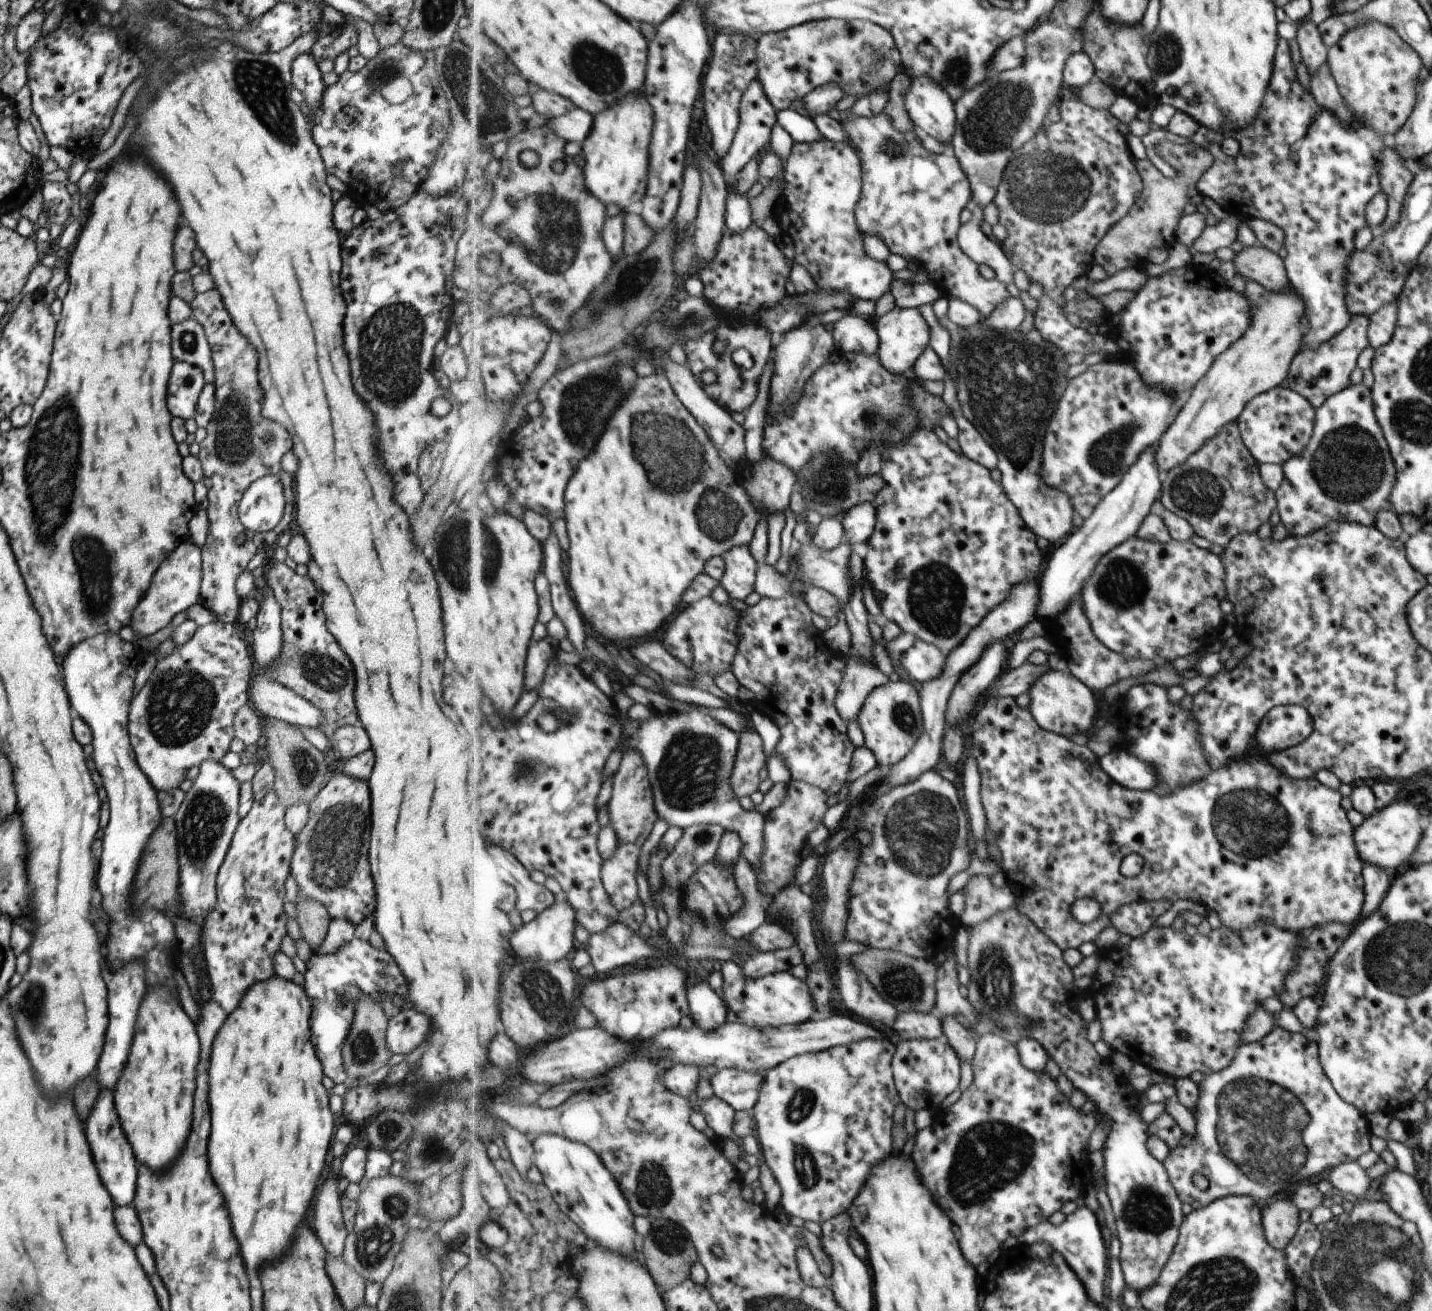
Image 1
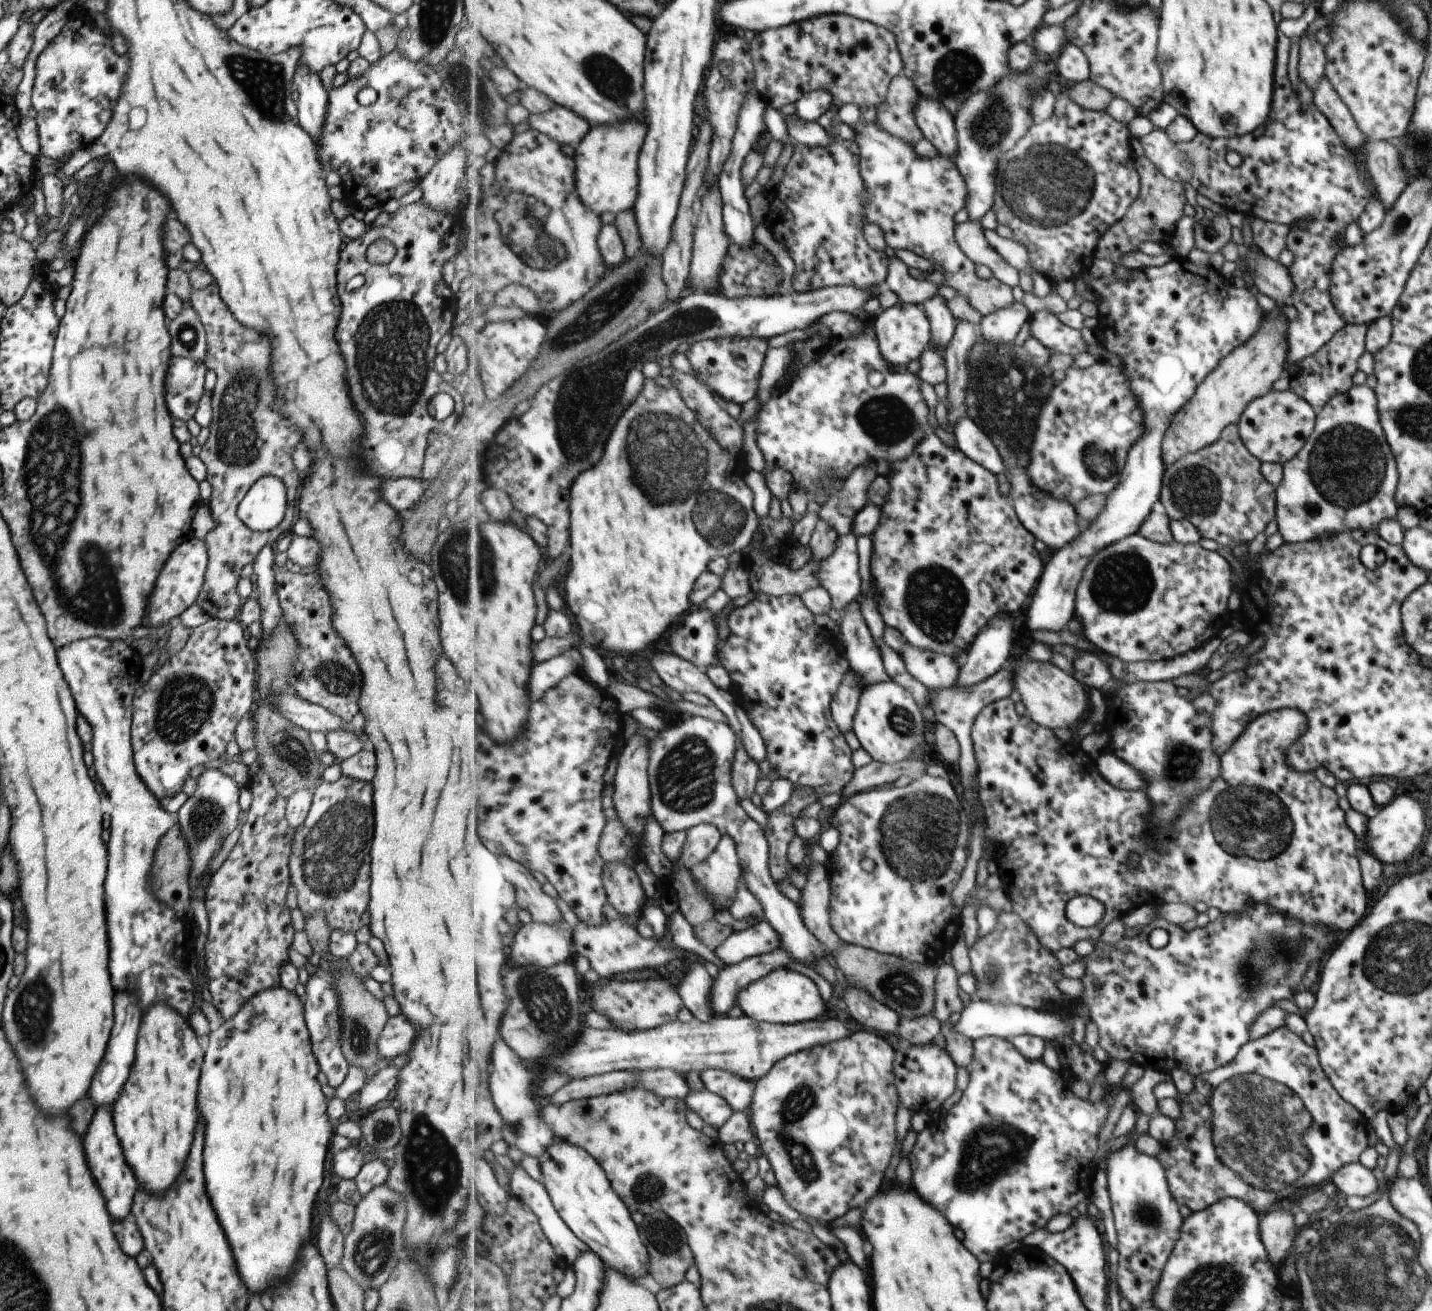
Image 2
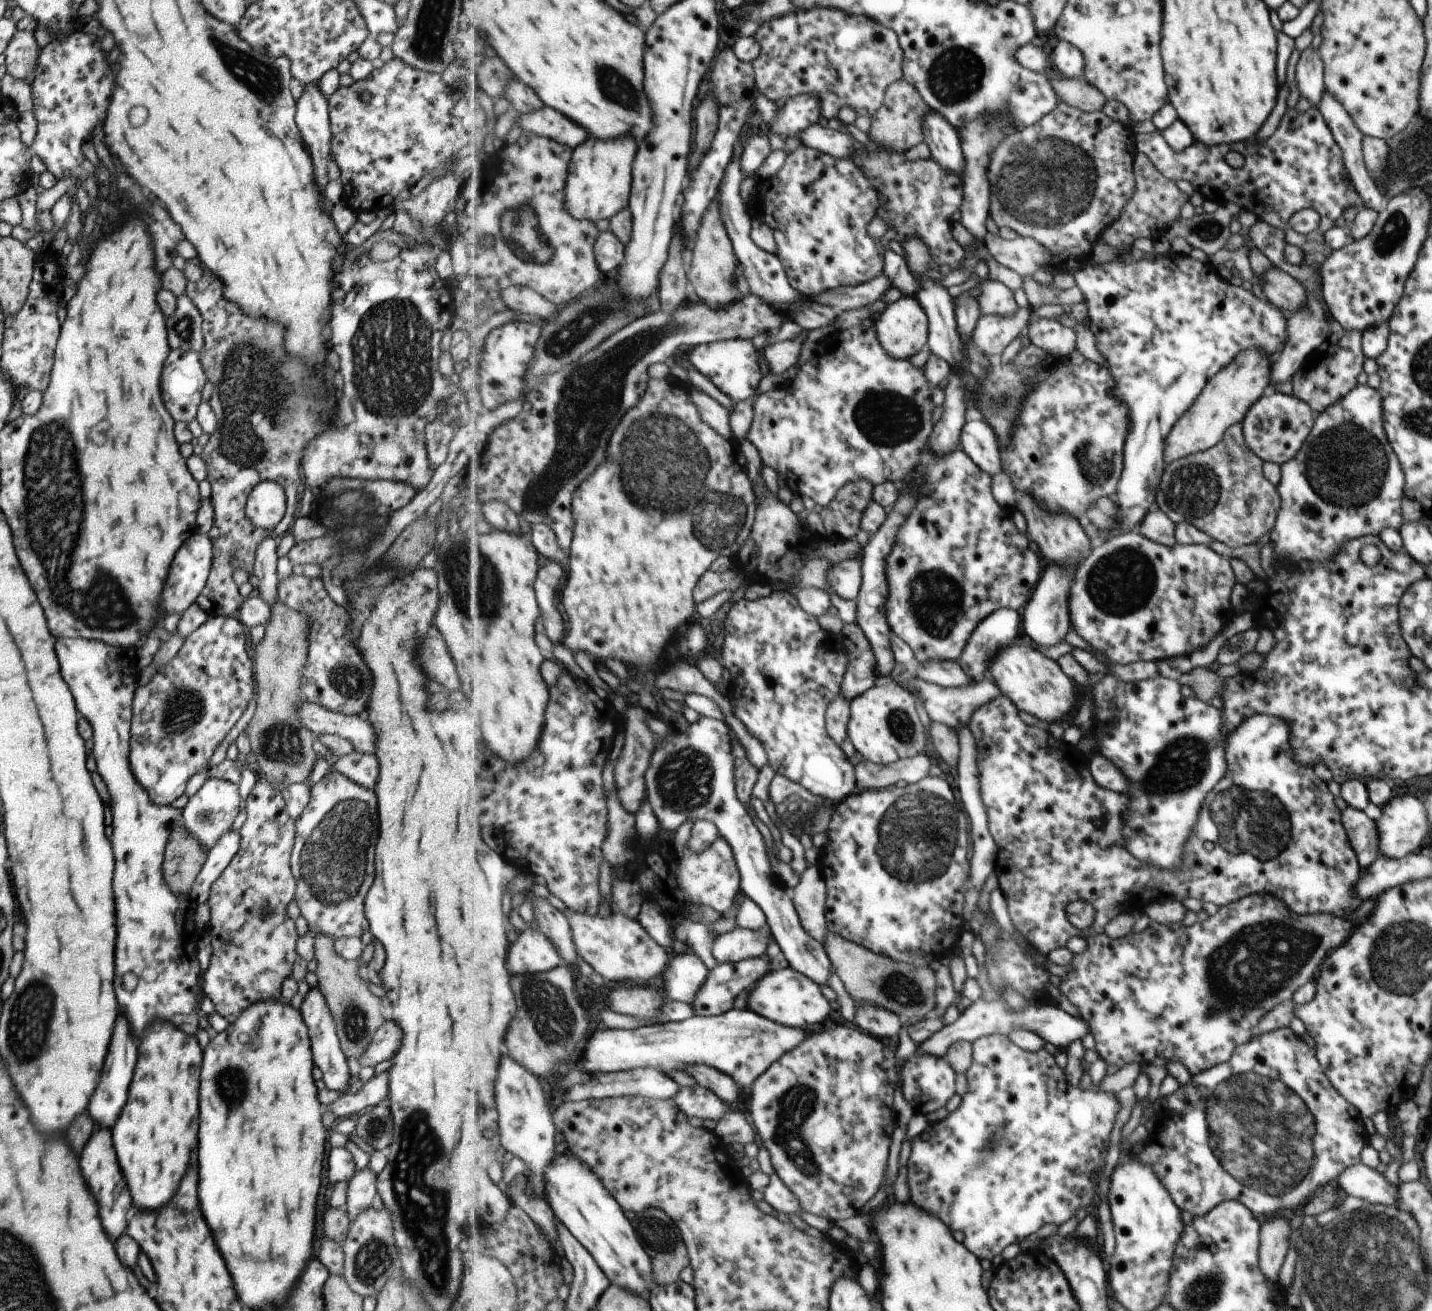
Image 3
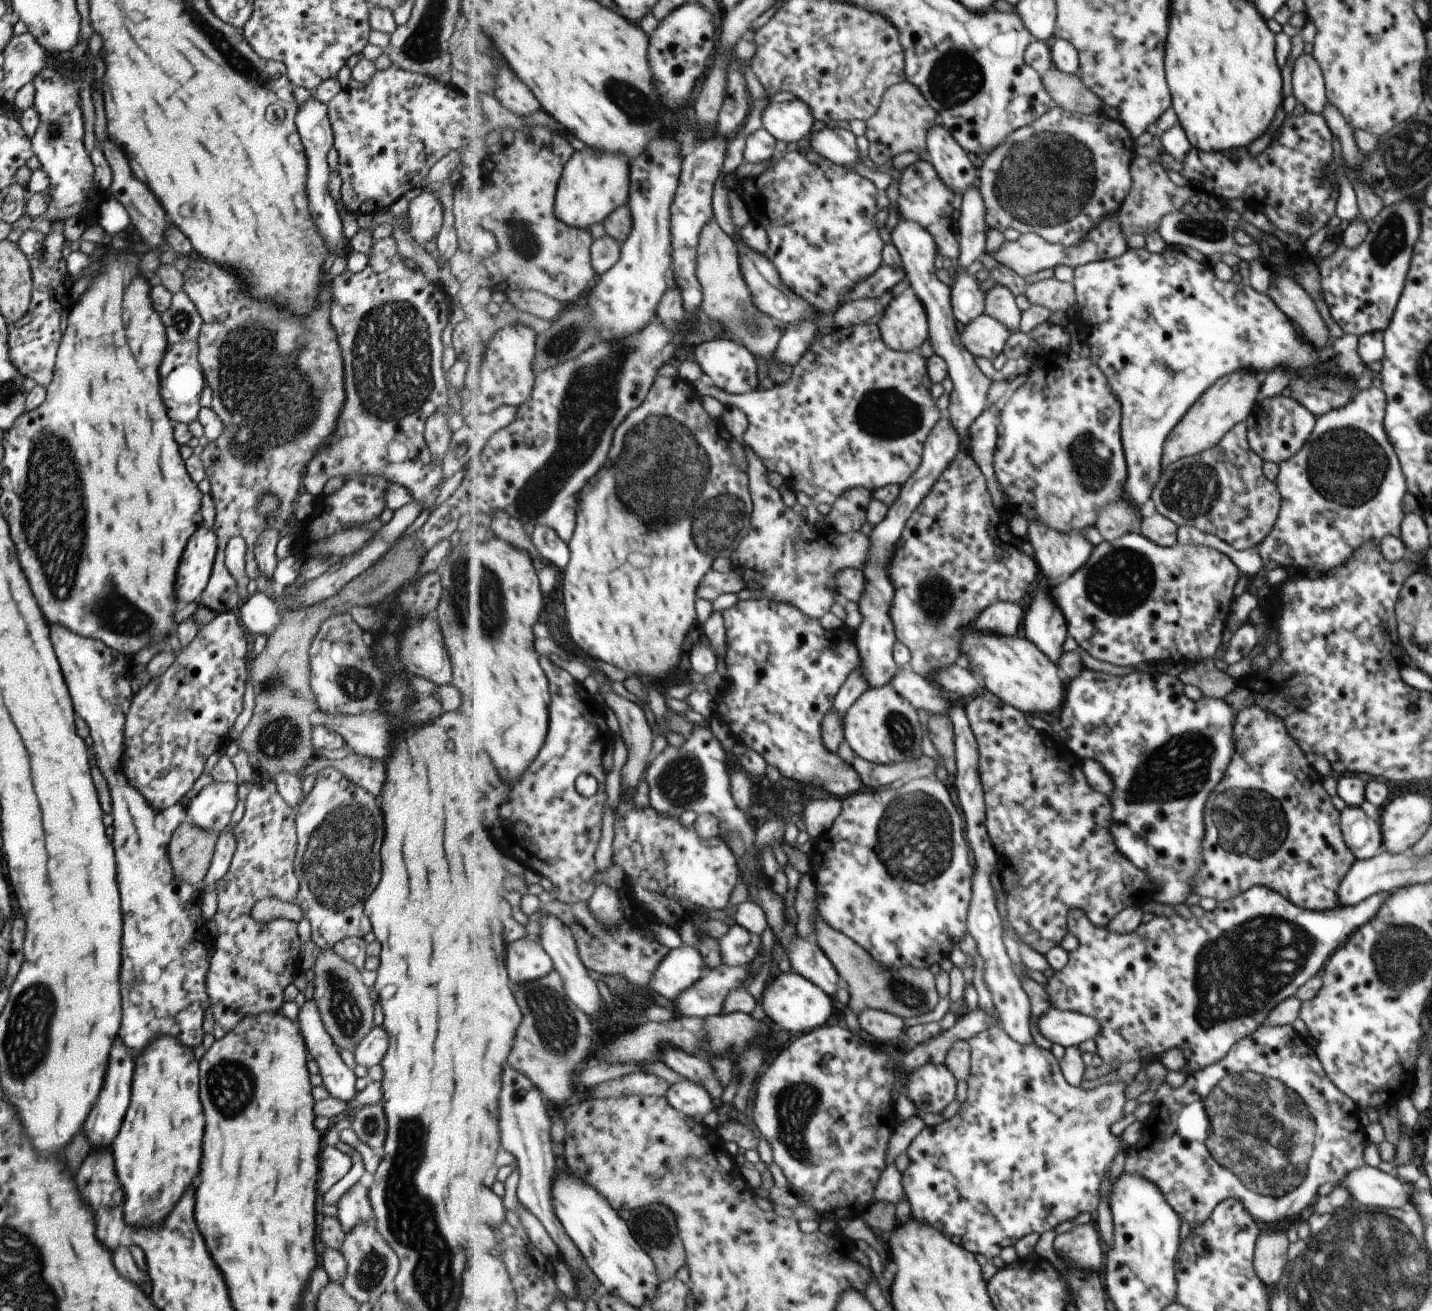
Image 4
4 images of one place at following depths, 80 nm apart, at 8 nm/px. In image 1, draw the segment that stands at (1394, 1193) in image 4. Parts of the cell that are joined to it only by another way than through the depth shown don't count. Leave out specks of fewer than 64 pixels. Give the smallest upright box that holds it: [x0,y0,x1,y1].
[1327,1161,1371,1198]

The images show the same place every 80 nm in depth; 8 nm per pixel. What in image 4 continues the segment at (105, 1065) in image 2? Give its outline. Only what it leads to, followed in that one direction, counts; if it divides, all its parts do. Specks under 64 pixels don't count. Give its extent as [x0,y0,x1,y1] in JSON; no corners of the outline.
[83,1038,133,1142]

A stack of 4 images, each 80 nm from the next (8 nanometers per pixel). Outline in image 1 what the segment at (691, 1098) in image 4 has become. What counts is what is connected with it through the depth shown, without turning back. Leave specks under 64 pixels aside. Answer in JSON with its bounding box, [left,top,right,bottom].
[700,1095,736,1141]

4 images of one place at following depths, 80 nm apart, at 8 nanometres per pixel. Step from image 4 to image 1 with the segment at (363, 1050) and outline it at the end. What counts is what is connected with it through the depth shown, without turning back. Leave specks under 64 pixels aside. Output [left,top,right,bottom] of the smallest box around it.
[385,1008,429,1054]

